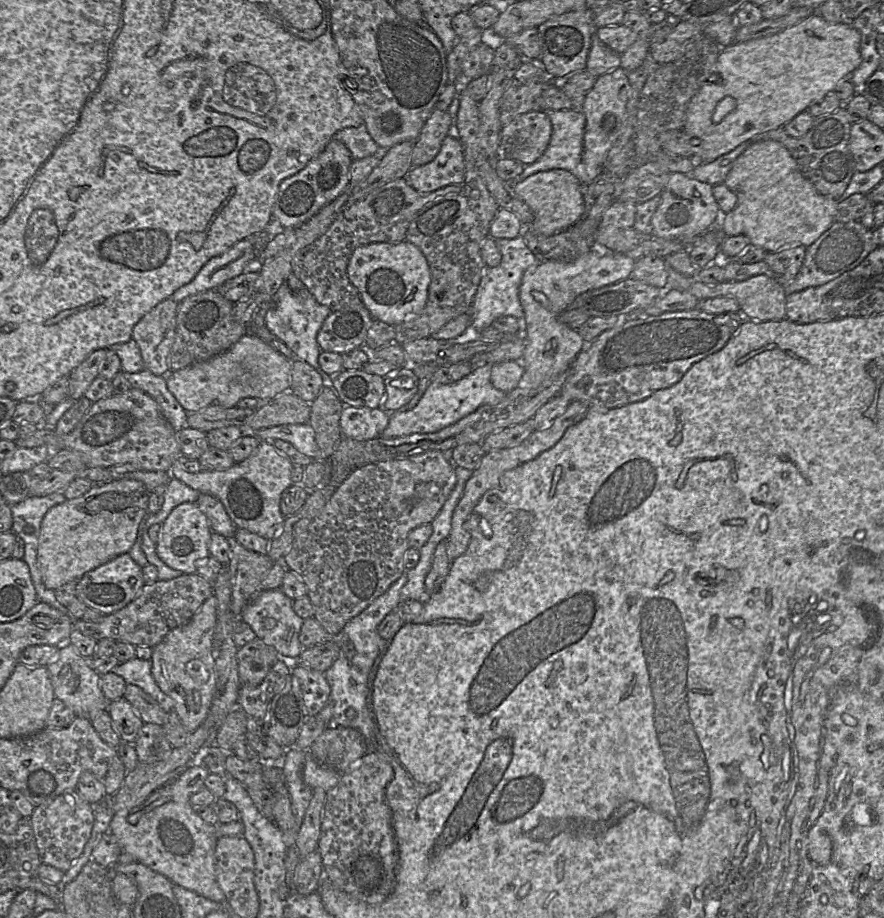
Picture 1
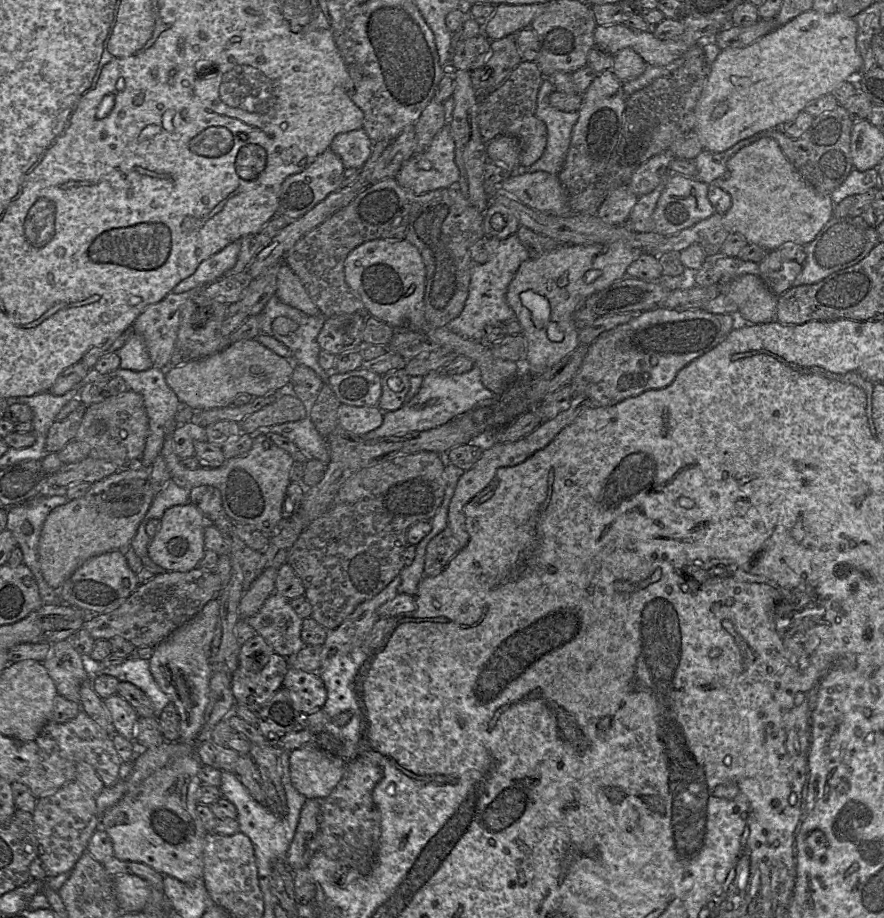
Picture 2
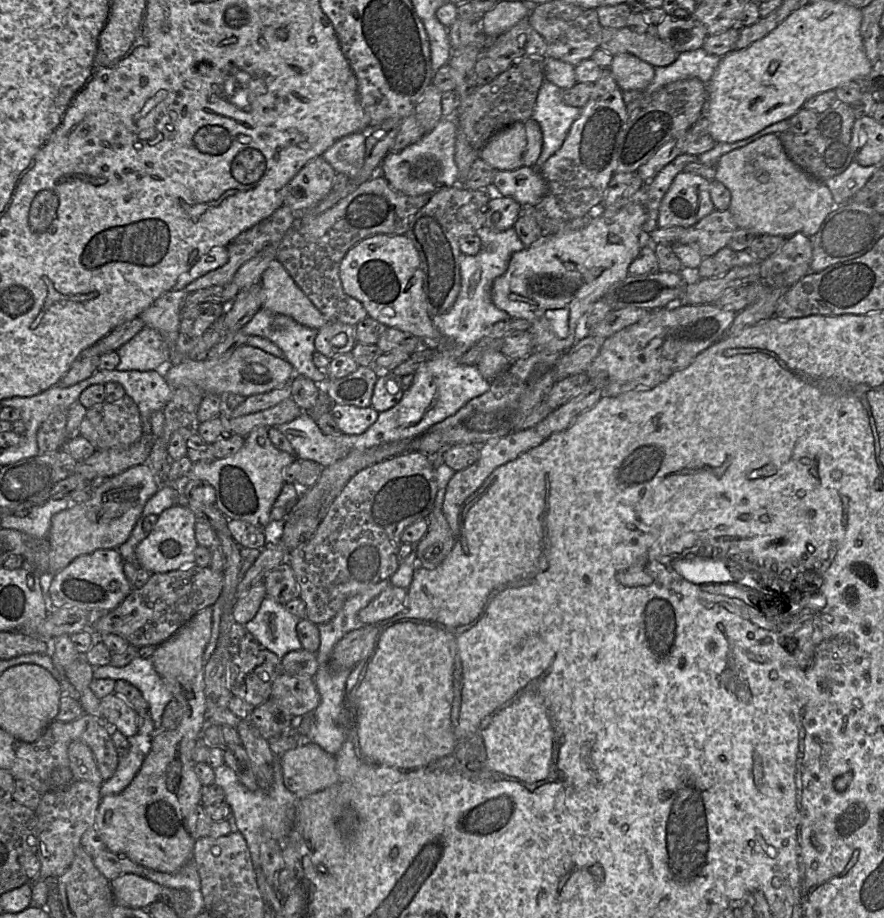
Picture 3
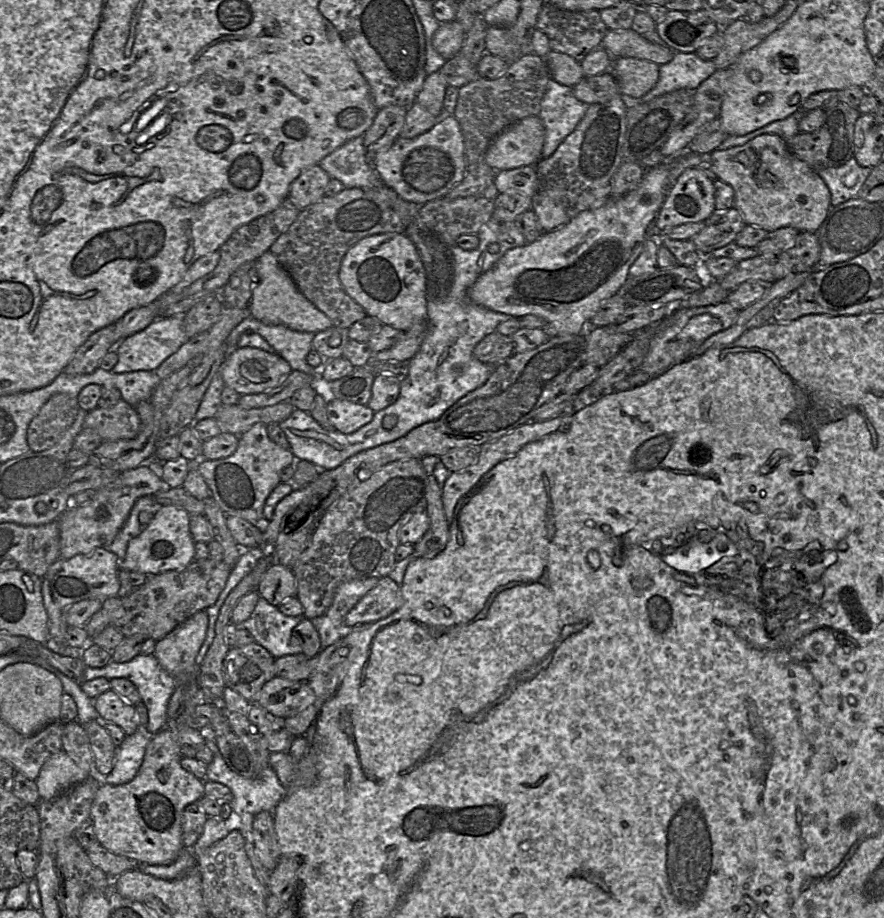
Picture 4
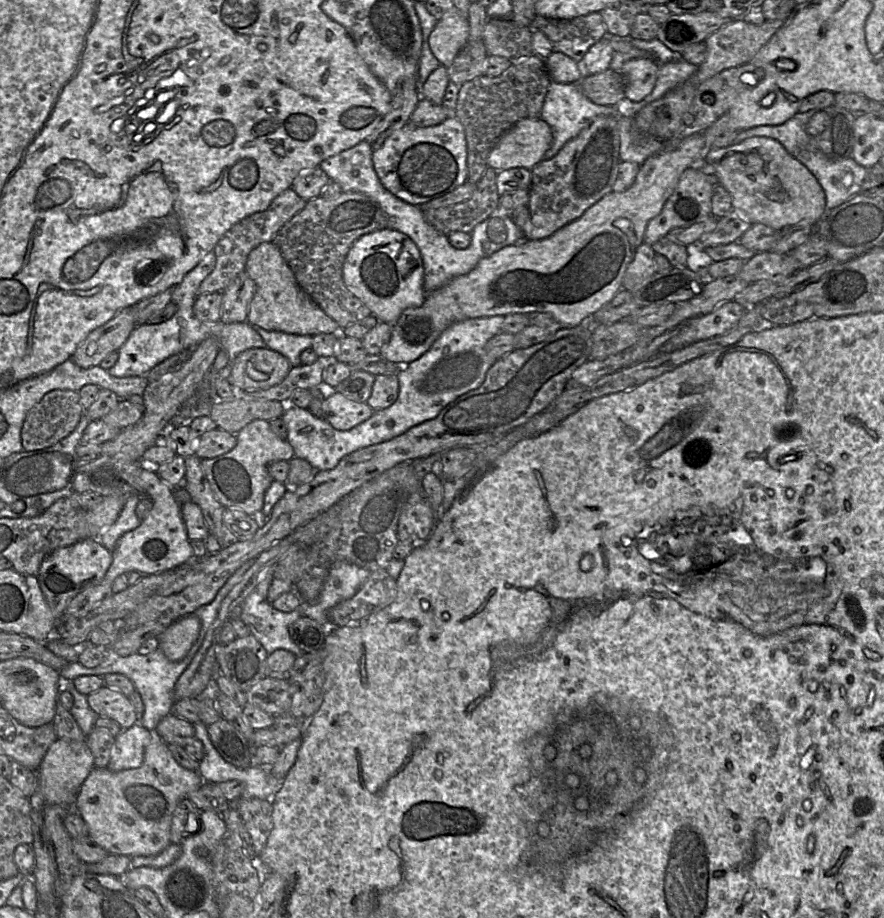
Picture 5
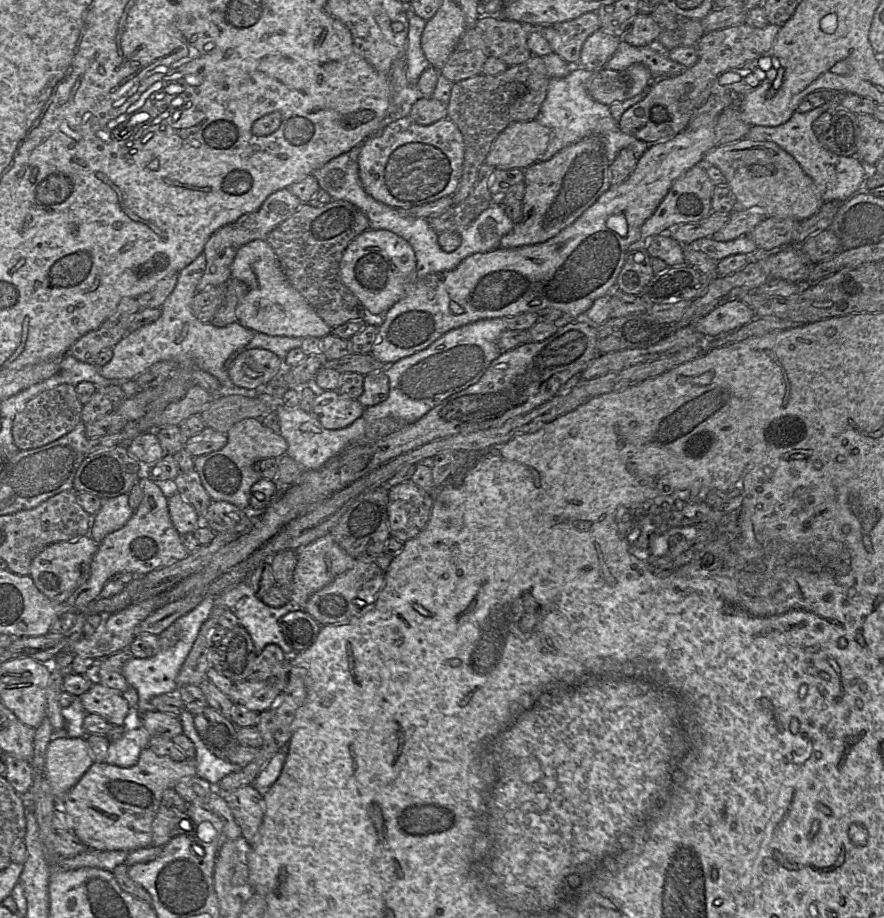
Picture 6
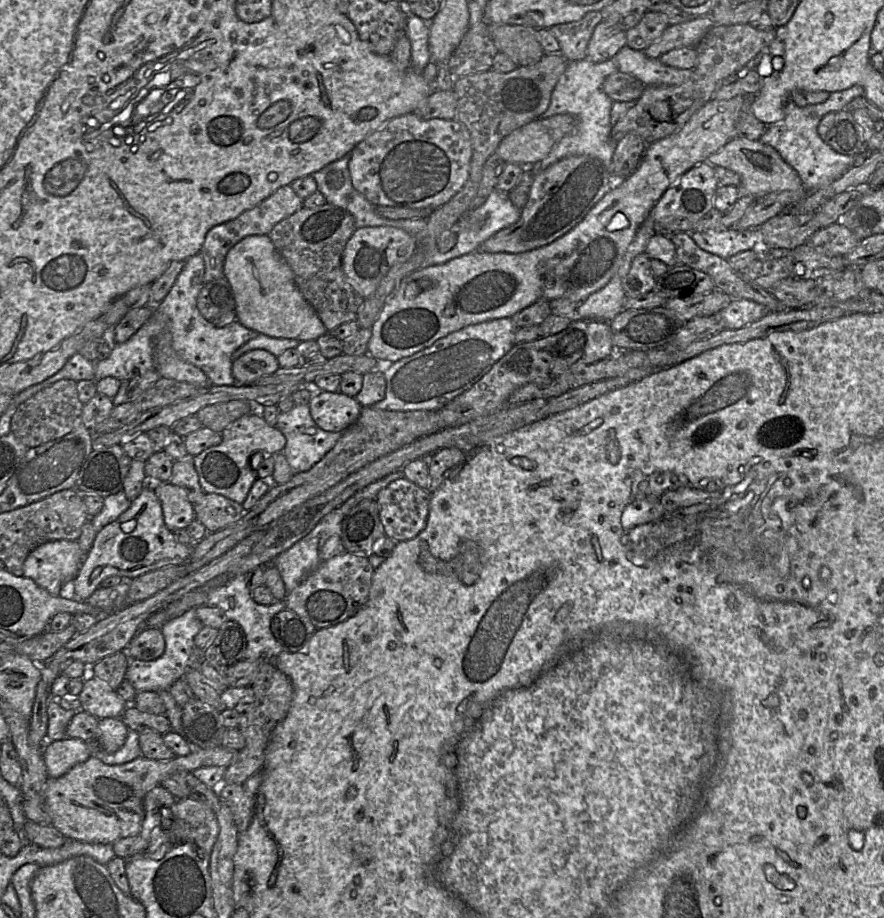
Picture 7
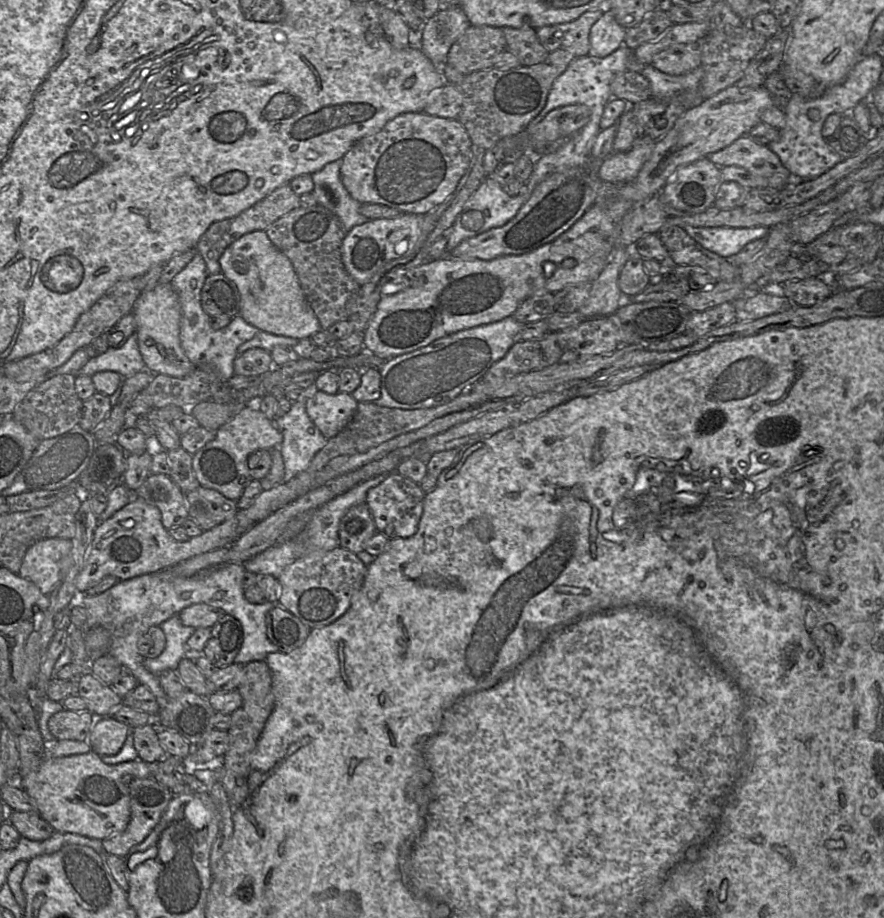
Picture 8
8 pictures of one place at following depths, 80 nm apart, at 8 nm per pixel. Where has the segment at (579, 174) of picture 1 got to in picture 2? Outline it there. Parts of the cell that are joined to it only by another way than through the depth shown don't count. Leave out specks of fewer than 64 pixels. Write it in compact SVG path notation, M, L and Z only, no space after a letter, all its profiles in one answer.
M545 78L538 92L534 113L547 127L545 151L535 163L529 167L521 167L519 171L547 171L551 174L558 174L563 167L570 146L572 130L579 118L579 111L564 112L551 106L549 96L554 90L554 84L550 79Z

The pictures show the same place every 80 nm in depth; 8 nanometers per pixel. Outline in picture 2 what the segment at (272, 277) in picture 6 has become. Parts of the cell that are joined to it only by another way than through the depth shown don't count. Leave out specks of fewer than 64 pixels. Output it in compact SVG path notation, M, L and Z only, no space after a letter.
M281 264L277 273L275 295L288 304L310 316L319 314L299 277L286 264Z

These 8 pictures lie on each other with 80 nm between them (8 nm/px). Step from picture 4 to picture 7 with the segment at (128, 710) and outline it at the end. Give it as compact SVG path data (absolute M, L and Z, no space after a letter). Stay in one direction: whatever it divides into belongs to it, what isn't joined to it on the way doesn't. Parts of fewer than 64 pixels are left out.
M88 676L79 694L82 710L98 719L120 718L127 703L107 684Z

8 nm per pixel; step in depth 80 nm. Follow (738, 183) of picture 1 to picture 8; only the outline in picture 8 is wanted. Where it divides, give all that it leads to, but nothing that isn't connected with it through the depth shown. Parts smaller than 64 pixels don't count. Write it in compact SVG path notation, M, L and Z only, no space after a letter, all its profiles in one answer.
M747 134L740 136L727 147L708 154L705 158L717 167L738 166L757 176L779 175L786 177L788 183L783 188L794 181L793 176L783 166L778 155L766 145L752 141Z

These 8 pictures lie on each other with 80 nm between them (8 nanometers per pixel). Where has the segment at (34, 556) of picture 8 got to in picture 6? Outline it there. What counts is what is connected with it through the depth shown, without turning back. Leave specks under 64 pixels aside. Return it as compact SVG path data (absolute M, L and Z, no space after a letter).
M89 535L69 542L57 542L47 546L31 562L29 575L35 586L55 603L64 603L74 591L85 583L91 574L92 560L99 544Z

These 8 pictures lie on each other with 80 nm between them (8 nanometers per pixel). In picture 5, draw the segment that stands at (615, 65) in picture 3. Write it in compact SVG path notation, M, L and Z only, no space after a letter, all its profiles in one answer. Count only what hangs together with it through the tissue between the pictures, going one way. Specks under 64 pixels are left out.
M652 58L631 59L620 73L625 80L625 97L638 102L650 94L656 84L660 64Z

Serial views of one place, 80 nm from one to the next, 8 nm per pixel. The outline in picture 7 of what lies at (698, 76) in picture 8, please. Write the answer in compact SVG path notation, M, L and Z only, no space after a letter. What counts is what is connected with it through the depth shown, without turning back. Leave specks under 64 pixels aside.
M628 46L613 57L619 72L639 79L645 86L673 86L687 81L693 69L678 69L664 65L659 58L650 58L644 51Z

